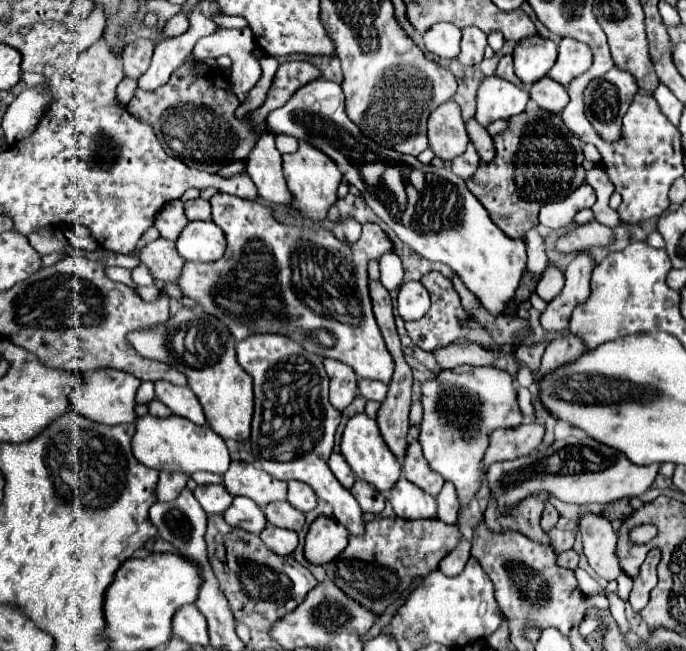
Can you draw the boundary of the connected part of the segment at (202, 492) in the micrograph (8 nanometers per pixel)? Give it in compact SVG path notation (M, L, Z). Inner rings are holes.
M223 484L197 486L193 494L207 514L223 514L233 502L233 496L227 492Z

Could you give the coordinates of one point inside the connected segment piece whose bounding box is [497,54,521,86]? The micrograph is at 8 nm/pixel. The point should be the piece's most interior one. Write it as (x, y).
(505, 69)

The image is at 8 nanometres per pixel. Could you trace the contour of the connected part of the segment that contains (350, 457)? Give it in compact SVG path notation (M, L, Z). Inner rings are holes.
M355 414L353 418L349 418L349 422L343 430L343 438L341 438L341 454L347 460L347 464L351 466L351 470L357 474L357 478L375 486L379 492L391 490L391 486L399 480L401 464L391 454L385 440L381 438L377 422L373 418L369 418L367 414Z

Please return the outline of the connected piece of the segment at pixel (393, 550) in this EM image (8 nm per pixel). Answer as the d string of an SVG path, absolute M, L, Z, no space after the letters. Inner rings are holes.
M397 516L377 518L365 524L361 536L349 536L347 548L327 564L327 576L351 600L381 616L387 606L401 598L415 578L425 578L435 572L439 562L461 540L455 524L431 520L403 520Z

